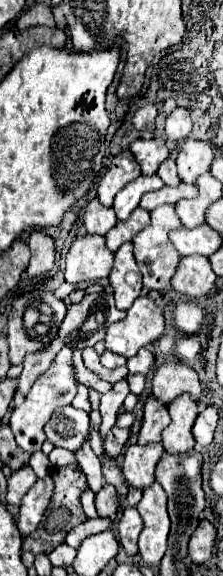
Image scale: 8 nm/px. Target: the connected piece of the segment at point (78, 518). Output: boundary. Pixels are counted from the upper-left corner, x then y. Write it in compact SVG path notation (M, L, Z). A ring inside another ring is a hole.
M80 466L54 468L52 478L54 478L54 494L52 494L50 506L46 512L46 520L42 520L40 526L36 528L36 532L26 536L24 544L22 544L22 550L30 550L34 554L40 554L40 552L50 554L58 544L64 542L68 530L72 530L76 524L82 524L86 520L86 514L84 514L82 504L80 504L80 496L88 488L88 482L86 482L86 474L82 472L82 468Z

